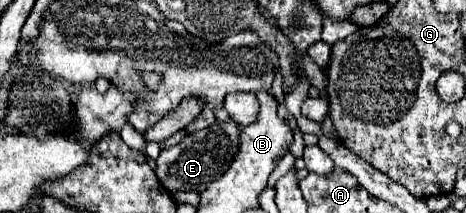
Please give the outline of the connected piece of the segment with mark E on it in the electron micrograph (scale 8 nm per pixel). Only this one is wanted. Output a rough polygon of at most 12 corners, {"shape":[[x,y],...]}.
{"shape":[[240,127],[190,133],[156,159],[166,189],[202,193],[234,161]]}

